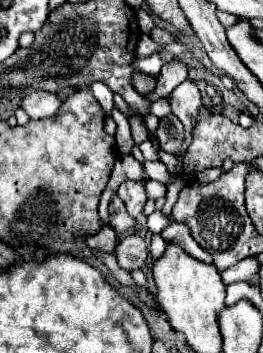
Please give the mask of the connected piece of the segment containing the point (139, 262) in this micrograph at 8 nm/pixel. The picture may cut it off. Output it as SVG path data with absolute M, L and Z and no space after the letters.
M124 237L124 239L120 239L116 243L114 255L118 259L118 265L124 271L132 273L132 271L142 269L146 265L150 251L148 251L148 247L146 247L142 237Z

